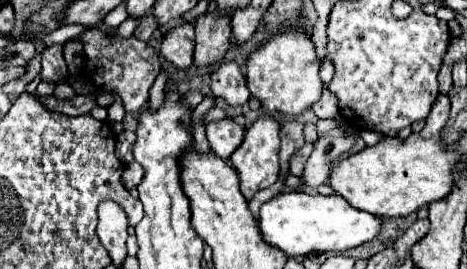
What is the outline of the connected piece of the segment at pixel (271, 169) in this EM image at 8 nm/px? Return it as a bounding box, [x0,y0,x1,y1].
[230,116,280,198]

